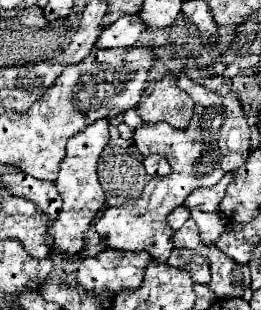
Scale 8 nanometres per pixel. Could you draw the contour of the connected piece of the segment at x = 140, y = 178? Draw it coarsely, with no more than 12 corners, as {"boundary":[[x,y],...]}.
{"boundary":[[112,139],[98,161],[106,205],[136,199],[151,176],[132,141]]}

